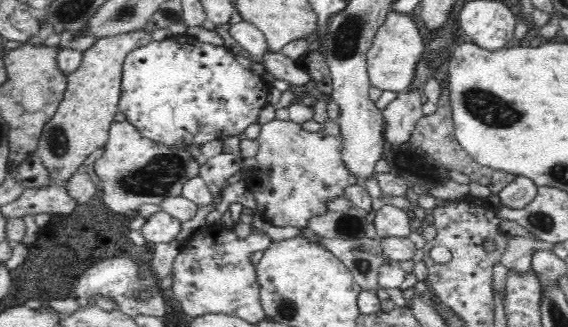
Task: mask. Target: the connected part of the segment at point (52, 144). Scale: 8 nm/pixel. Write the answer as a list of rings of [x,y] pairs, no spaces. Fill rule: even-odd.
[[[145,28],[136,29],[130,32],[115,34],[114,36],[96,37],[94,44],[88,46],[81,52],[79,65],[74,72],[65,75],[66,84],[60,93],[53,115],[43,124],[36,154],[41,158],[44,166],[50,171],[54,185],[62,186],[72,173],[84,164],[88,157],[96,150],[100,149],[108,136],[108,126],[114,121],[117,110],[120,73],[122,63],[127,52],[133,48],[142,46],[152,41],[152,35]]]

